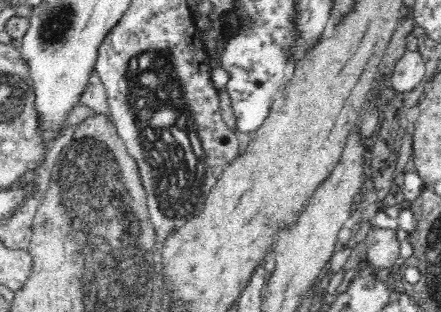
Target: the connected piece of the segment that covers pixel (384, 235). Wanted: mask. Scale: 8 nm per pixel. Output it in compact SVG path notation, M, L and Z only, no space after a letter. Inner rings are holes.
M374 229L367 237L367 252L370 267L392 267L400 257L400 242L394 229Z

